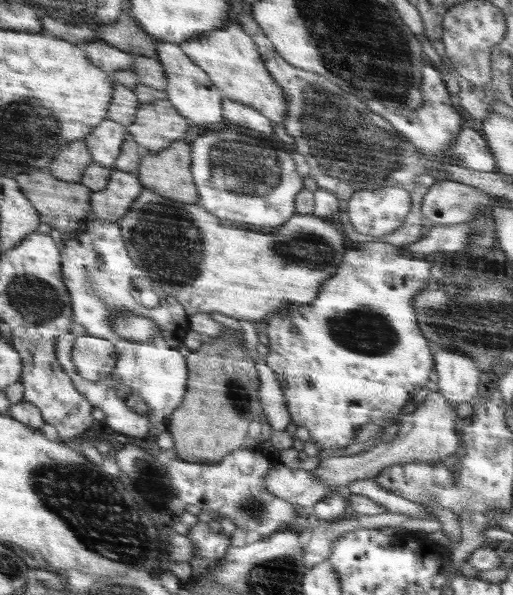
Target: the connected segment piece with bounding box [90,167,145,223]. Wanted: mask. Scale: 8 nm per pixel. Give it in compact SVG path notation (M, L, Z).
M112 167L106 188L90 194L90 208L96 219L116 223L130 210L130 206L144 189L136 175Z

